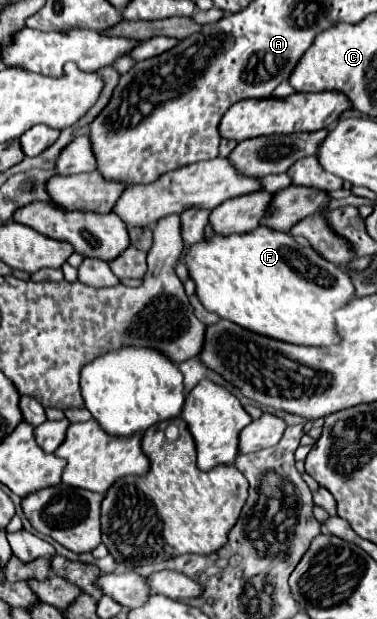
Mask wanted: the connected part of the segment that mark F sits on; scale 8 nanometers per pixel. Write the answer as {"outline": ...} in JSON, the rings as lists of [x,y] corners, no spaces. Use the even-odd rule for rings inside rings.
{"outline":[[[262,226],[248,234],[214,234],[212,238],[194,244],[184,258],[184,264],[188,266],[188,272],[196,282],[196,294],[208,312],[214,312],[220,318],[230,320],[260,336],[296,346],[332,346],[340,342],[334,312],[344,308],[344,304],[348,304],[354,296],[352,280],[332,262],[320,258],[310,246],[296,244],[290,234],[274,232]]]}

